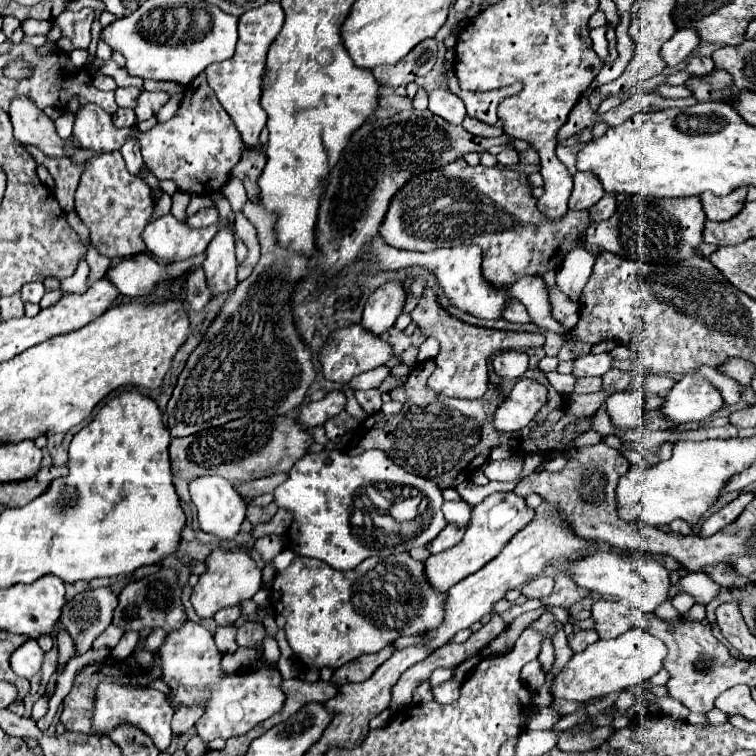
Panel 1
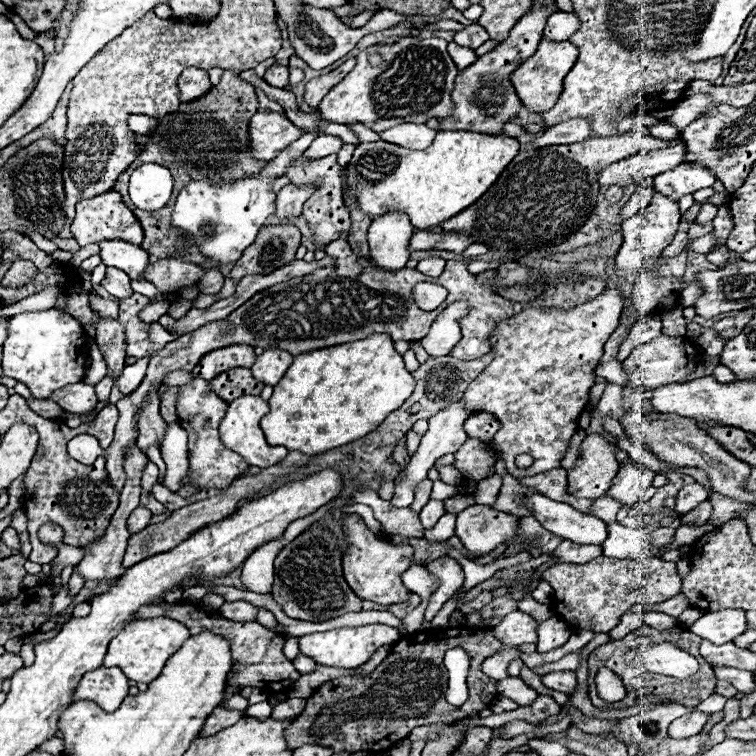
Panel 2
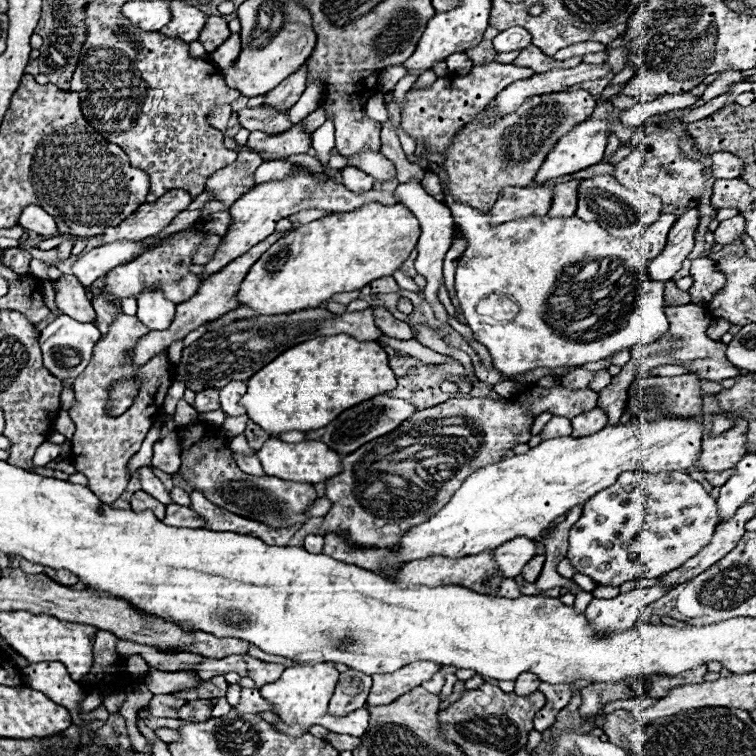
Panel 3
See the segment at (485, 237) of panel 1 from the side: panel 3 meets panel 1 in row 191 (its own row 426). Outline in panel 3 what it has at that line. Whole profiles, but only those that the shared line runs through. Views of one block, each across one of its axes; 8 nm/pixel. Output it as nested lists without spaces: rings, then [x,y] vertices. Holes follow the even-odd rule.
[[[532,384],[532,390],[526,390],[524,396],[518,398],[518,402],[514,400],[496,402],[488,398],[450,398],[438,406],[418,410],[404,424],[400,424],[400,428],[344,456],[342,472],[324,482],[326,484],[324,496],[332,502],[332,506],[322,520],[322,530],[340,534],[350,546],[394,548],[394,544],[400,542],[402,534],[408,528],[422,524],[424,520],[430,520],[452,498],[456,488],[460,488],[460,484],[472,472],[476,472],[476,468],[484,468],[484,464],[502,460],[506,452],[510,452],[514,446],[528,442],[534,416],[542,412],[552,412],[554,416],[574,418],[576,414],[582,414],[598,404],[598,392],[590,388],[568,390],[562,386],[540,388]]]

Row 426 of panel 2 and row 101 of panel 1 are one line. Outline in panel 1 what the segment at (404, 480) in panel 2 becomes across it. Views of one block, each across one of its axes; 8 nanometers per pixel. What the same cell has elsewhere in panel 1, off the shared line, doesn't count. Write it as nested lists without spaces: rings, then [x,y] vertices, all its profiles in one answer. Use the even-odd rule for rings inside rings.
[[[432,90],[428,94],[428,110],[452,124],[462,124],[466,116],[466,108],[462,100],[448,90]]]

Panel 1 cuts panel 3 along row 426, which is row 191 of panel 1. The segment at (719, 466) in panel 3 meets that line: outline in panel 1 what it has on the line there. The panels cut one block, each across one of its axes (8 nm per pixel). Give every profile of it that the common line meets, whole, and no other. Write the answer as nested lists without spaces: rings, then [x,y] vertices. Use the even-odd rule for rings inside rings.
[[[742,186],[740,190],[732,190],[732,194],[726,194],[726,196],[702,194],[700,198],[702,198],[702,206],[704,206],[704,212],[706,212],[708,220],[724,222],[724,220],[736,216],[744,206],[746,192],[748,192],[748,188]]]

